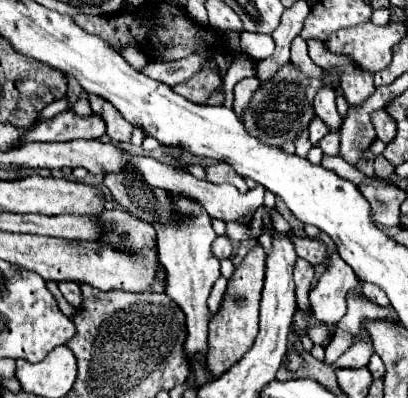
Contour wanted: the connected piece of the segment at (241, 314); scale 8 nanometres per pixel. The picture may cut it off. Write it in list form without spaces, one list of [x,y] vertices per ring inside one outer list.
[[[257,244],[241,262],[241,266],[235,268],[229,288],[225,292],[225,298],[221,302],[219,312],[209,322],[209,350],[207,350],[207,368],[211,368],[211,376],[219,378],[231,364],[239,362],[245,352],[255,342],[257,330],[259,330],[259,300],[263,290],[263,278],[265,278],[265,252],[261,244]]]

